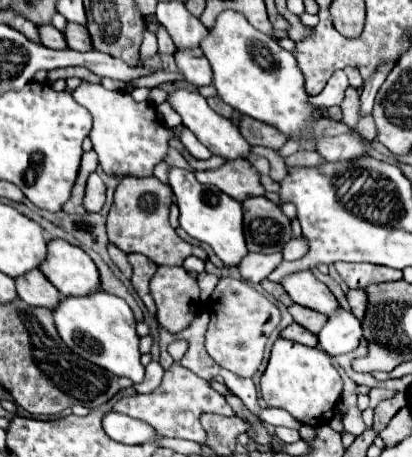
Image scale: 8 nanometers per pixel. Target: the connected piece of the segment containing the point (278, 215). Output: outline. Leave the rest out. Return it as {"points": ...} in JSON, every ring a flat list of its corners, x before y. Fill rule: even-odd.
{"points":[[250,197,242,203,244,237,252,253,278,253,292,239,290,219,280,205,266,197]]}

